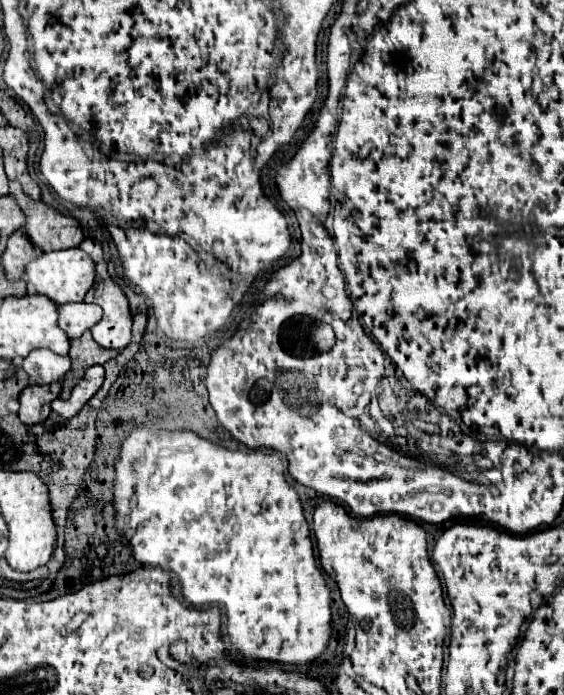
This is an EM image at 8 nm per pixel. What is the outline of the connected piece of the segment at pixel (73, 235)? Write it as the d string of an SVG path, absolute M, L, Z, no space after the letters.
M10 182L10 196L16 198L20 210L26 216L24 224L26 236L42 252L74 248L84 240L80 224L74 218L58 214L54 208L46 206L44 202L26 198L18 182Z

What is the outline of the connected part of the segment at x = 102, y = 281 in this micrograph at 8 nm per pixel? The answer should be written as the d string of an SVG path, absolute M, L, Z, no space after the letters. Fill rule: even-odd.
M86 238L80 246L80 250L84 250L96 264L96 280L94 280L94 286L86 292L84 300L86 302L92 302L92 304L98 304L102 310L104 310L104 316L98 324L94 324L92 328L92 336L94 340L104 346L104 348L114 348L114 350L122 350L128 346L132 334L130 334L130 328L132 328L132 316L130 316L130 310L128 310L128 300L124 296L124 292L112 282L110 274L108 274L108 266L106 266L106 260L104 260L104 254L102 254L102 248L100 248L100 242L98 240L92 240L92 238Z

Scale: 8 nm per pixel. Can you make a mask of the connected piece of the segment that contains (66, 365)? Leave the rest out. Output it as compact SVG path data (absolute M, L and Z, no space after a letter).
M32 350L24 358L22 368L28 374L30 384L36 386L52 384L52 382L60 382L64 374L70 370L70 358L58 356L50 350Z

